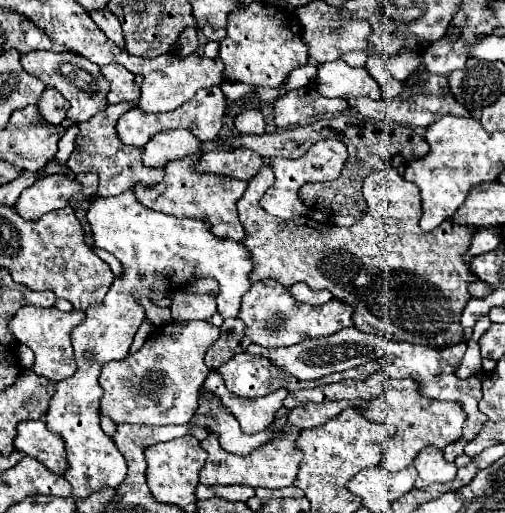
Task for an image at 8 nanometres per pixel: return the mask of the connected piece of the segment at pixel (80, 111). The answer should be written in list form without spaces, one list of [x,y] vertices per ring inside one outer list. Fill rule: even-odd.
[[[35,50],[35,52],[27,52],[21,56],[21,64],[23,68],[37,76],[43,84],[47,86],[55,86],[65,100],[71,104],[67,118],[75,124],[87,122],[91,116],[95,116],[97,112],[101,112],[107,106],[107,92],[109,92],[109,82],[105,80],[105,76],[101,74],[99,66],[95,66],[93,62],[89,62],[87,58],[73,54],[73,52],[43,52],[43,50]]]

